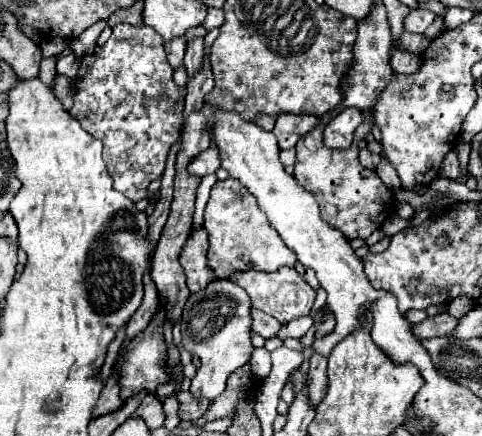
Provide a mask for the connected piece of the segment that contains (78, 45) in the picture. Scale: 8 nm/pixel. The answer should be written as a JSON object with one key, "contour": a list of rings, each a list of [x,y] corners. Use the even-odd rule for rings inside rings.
{"contour":[[[100,20],[100,22],[92,24],[90,28],[86,28],[86,30],[80,34],[80,38],[76,38],[76,40],[72,42],[72,48],[74,48],[74,52],[76,52],[78,58],[84,56],[84,54],[90,54],[90,52],[96,48],[96,38],[98,38],[100,32],[104,30],[104,28],[102,28],[102,22],[104,22],[104,28],[106,28],[106,20]]]}

